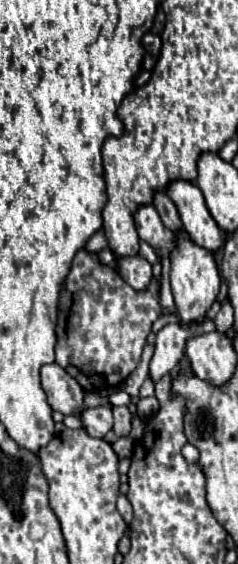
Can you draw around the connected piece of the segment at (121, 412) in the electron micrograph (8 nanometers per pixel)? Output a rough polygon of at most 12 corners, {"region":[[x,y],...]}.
{"region":[[114,407],[114,433],[130,433],[128,407]]}

